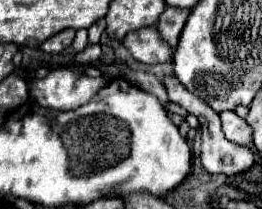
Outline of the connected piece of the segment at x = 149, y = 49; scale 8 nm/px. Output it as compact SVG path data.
M155 27L131 31L125 35L121 43L141 63L165 63L165 61L171 61L171 55L173 55L173 51L163 43Z

